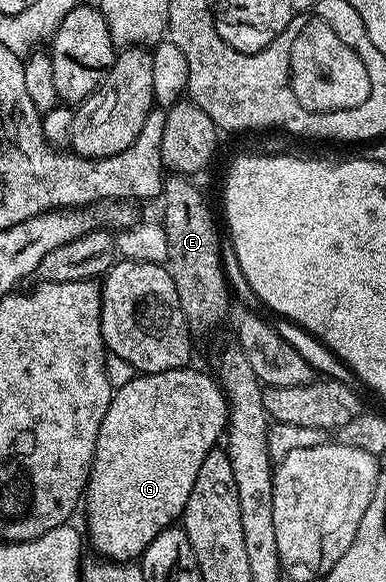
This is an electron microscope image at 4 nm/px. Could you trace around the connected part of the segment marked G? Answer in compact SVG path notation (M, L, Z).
M182 368L180 370L168 370L158 374L138 373L123 388L114 390L113 399L107 408L107 416L103 416L103 424L99 424L99 440L95 444L93 453L93 466L89 470L89 482L85 486L83 495L83 514L85 510L85 522L89 525L87 538L93 541L93 546L98 555L115 562L131 562L140 559L145 553L147 544L159 536L159 532L170 529L173 522L182 517L187 504L187 496L191 496L191 488L195 488L195 476L199 476L199 464L207 460L209 451L218 445L219 439L226 433L229 425L229 404L225 401L225 391L221 389L216 377L212 373L204 374L194 368Z

